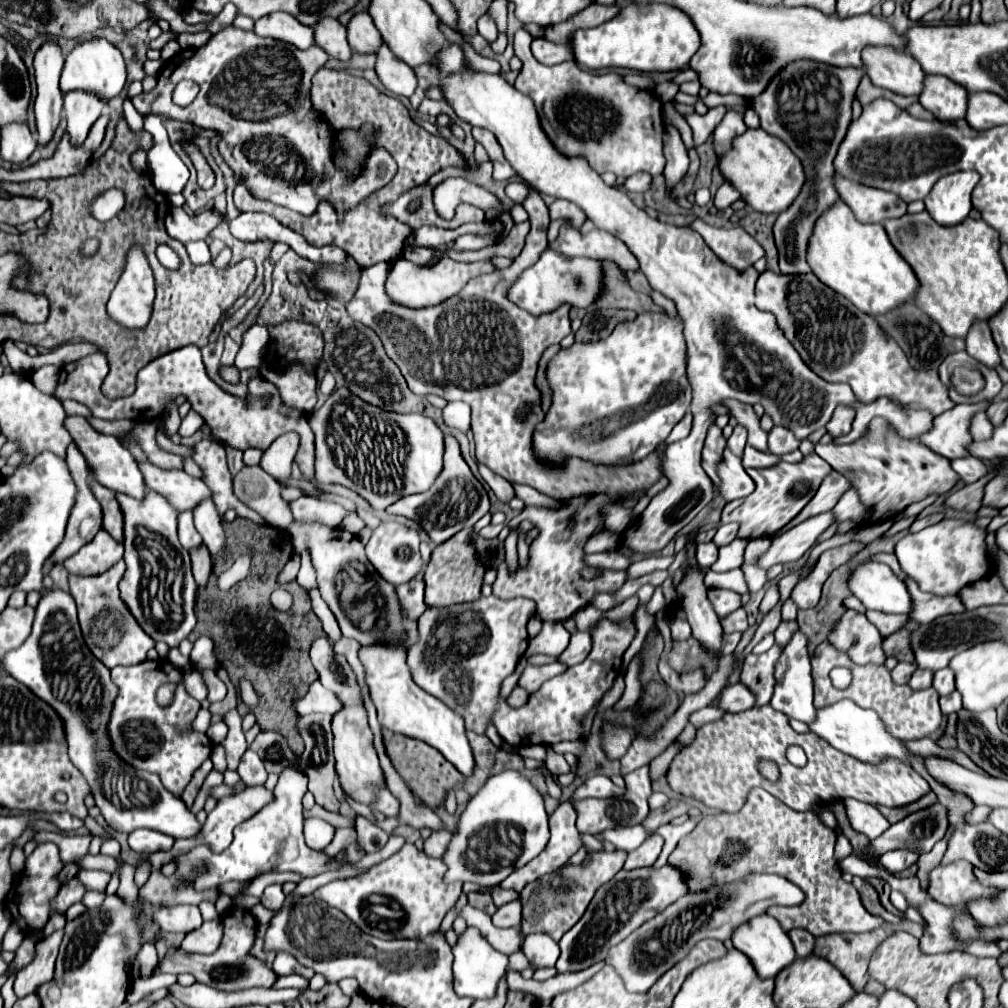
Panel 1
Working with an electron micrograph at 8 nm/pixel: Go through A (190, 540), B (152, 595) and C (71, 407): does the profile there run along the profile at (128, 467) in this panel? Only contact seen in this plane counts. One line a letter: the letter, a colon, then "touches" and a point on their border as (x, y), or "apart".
A: apart
B: touches (132, 495)
C: touches (77, 414)

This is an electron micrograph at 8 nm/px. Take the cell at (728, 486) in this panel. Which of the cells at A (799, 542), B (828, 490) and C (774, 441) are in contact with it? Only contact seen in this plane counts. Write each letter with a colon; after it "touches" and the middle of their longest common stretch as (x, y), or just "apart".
A: apart
B: apart
C: apart

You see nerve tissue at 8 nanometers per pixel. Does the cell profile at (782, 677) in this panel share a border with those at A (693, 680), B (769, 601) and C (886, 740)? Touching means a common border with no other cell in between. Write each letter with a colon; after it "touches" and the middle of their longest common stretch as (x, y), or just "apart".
A: apart
B: apart
C: touches (814, 717)

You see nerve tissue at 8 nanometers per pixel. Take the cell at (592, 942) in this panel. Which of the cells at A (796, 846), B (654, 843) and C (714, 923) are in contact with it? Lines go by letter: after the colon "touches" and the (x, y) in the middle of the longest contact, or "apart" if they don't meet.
A: touches (684, 874)
B: touches (637, 867)
C: touches (643, 923)

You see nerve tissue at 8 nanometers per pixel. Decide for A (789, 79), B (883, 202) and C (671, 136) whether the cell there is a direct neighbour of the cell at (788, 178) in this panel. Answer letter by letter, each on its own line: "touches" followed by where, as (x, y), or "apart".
A: touches (796, 156)
B: apart
C: apart

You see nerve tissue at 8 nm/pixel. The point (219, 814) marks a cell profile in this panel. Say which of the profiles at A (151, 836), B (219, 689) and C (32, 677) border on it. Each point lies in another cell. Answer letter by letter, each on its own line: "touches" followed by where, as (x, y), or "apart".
A: touches (160, 850)
B: apart
C: touches (191, 836)

